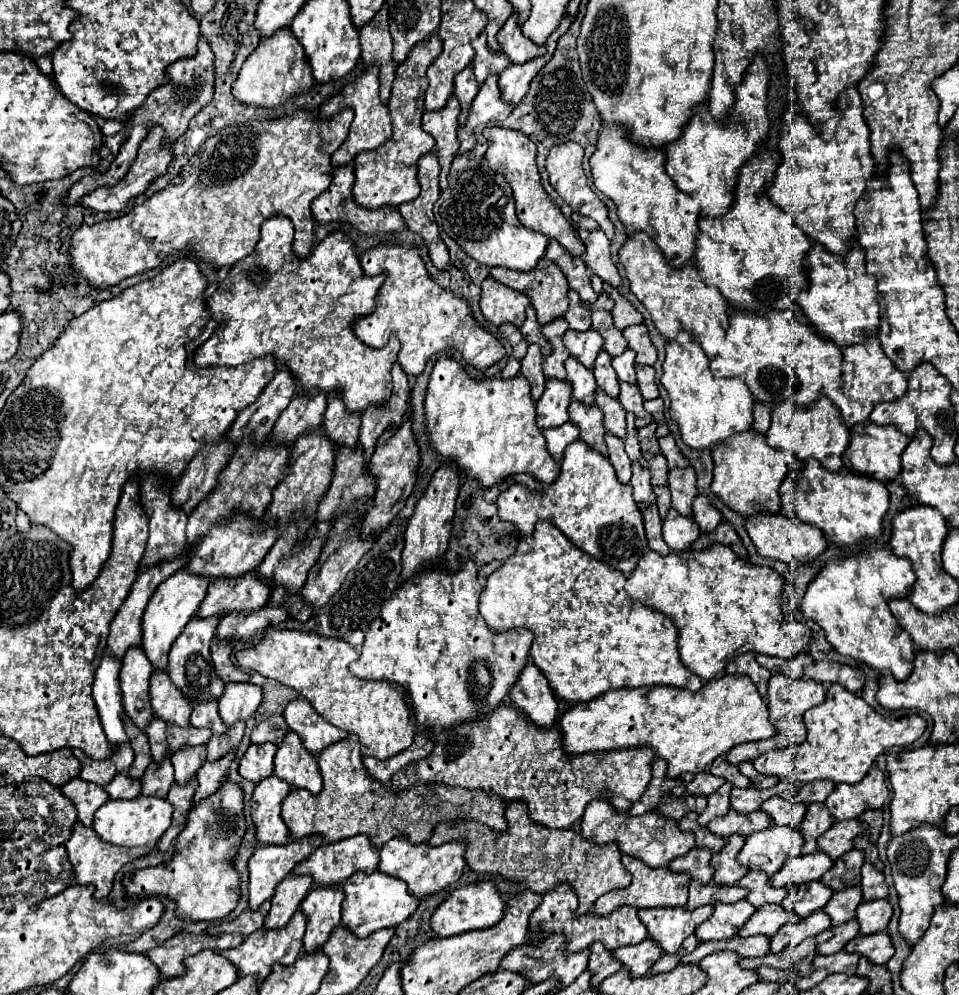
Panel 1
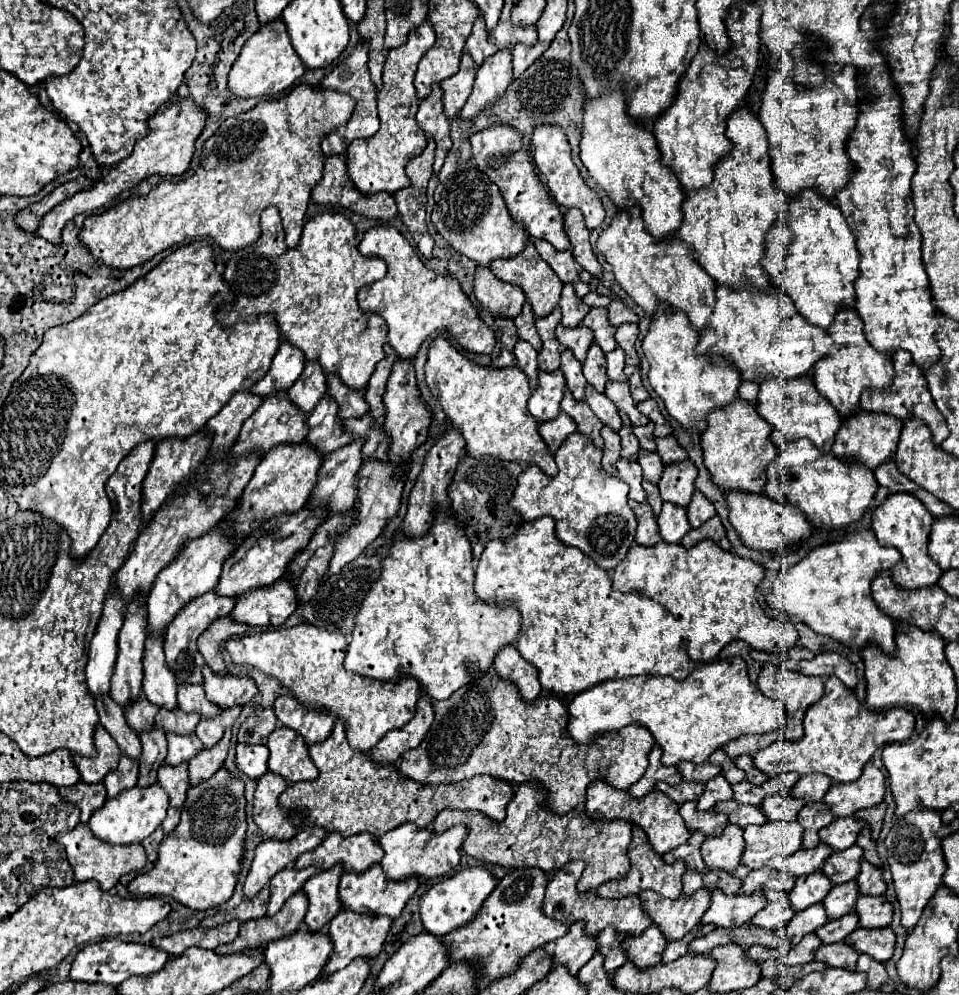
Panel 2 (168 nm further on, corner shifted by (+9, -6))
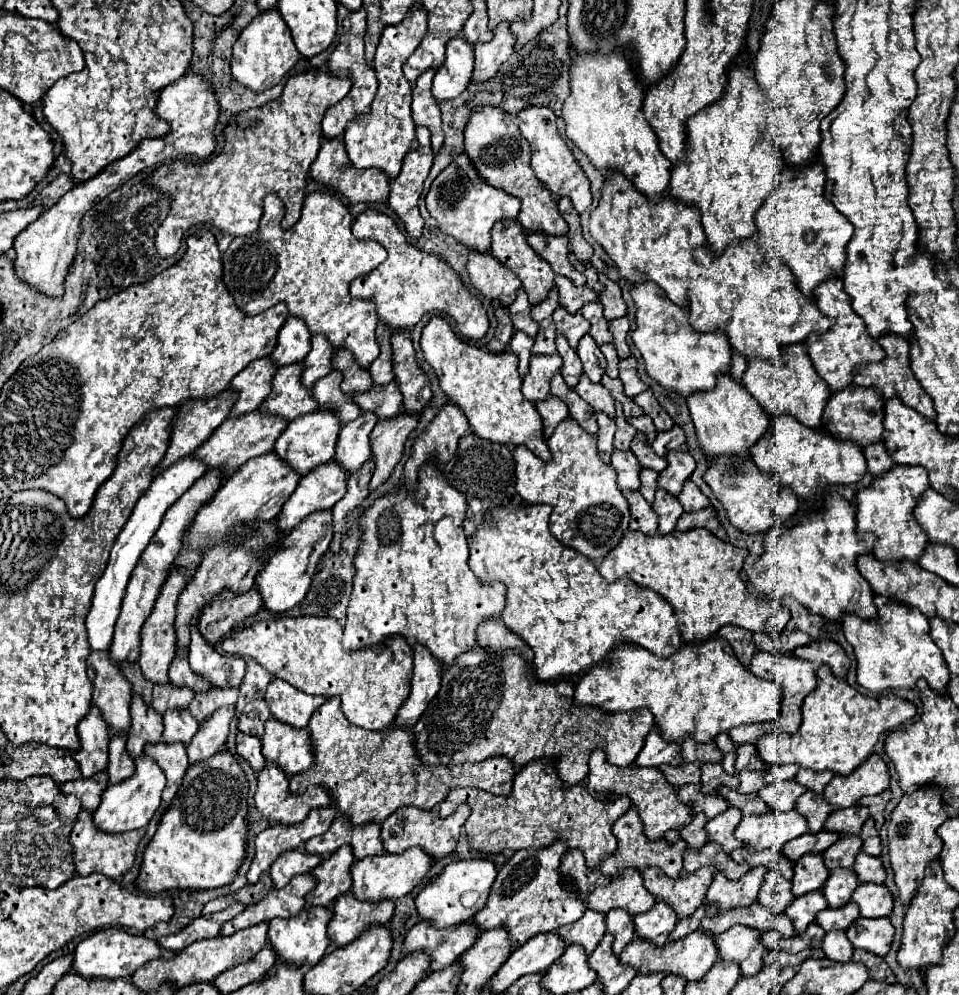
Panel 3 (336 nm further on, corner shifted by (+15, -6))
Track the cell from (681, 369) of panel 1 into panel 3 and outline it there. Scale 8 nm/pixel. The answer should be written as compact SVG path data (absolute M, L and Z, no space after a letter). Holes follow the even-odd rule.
M641 282L641 286L631 286L631 296L637 306L637 328L631 338L645 360L647 374L663 388L673 390L679 396L689 396L693 392L715 388L717 376L729 372L729 340L725 338L725 334L697 334L689 326L687 308L677 306L669 298L659 294L663 294L663 290L655 282Z

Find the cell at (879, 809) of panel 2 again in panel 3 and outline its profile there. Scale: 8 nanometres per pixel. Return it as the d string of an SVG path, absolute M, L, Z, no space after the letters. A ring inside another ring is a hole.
M885 790L881 796L865 796L865 798L861 798L861 800L859 800L859 804L861 804L861 806L867 806L867 808L869 808L871 816L875 818L877 828L881 828L881 826L883 826L883 822L885 822L883 810L885 810L885 806L887 806L887 802L889 802L889 800L891 800L891 790Z

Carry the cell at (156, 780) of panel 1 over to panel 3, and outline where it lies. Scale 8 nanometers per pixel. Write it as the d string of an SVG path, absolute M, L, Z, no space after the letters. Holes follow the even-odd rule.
M133 694L131 700L131 728L127 732L127 750L133 758L143 754L147 742L161 742L163 734L163 716L145 704L139 694Z

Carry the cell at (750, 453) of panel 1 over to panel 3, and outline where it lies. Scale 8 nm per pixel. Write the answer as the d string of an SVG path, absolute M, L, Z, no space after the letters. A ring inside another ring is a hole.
M729 374L717 382L717 390L711 390L709 394L693 394L687 402L693 424L697 428L697 438L707 456L719 456L719 454L741 454L747 456L751 446L765 434L769 428L769 418L761 404L745 390L741 382L733 382Z

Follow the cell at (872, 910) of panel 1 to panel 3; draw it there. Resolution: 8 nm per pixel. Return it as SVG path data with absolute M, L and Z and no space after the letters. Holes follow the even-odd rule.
M863 882L853 892L853 902L859 906L865 918L883 918L893 910L893 894L887 886L877 886L873 882Z

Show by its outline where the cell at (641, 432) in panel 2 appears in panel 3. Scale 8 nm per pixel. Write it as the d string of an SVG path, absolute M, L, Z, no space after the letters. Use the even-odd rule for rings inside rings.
M643 414L643 416L639 416L639 418L629 418L629 424L635 426L639 432L643 432L643 434L647 436L647 442L649 442L649 444L655 440L657 430L655 430L655 426L653 426L653 420L651 420L647 414Z

